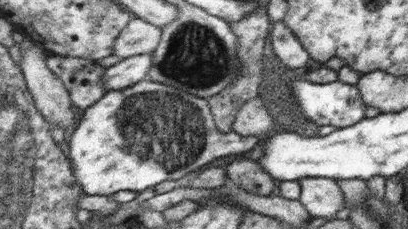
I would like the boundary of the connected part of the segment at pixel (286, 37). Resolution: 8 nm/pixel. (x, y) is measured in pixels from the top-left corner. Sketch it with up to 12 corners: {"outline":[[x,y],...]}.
{"outline":[[282,22],[270,29],[271,51],[287,69],[309,59]]}

